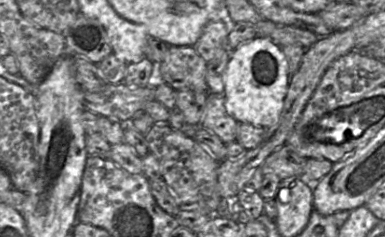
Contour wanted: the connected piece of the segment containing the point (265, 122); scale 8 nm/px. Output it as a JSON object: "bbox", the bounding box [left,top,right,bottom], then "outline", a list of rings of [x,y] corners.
{"bbox":[225,36,290,129],"outline":[[[256,36],[231,51],[225,70],[225,107],[238,123],[267,129],[274,126],[281,115],[290,78],[288,62],[282,48],[271,39]]]}

